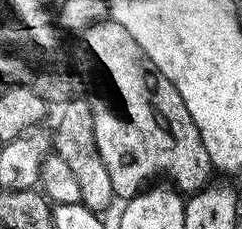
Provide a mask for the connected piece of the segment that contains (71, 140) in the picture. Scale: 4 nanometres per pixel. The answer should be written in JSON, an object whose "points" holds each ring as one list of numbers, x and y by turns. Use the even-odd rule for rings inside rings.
{"points":[[73,96,60,107,61,115,57,118,57,127,51,130,51,146,63,161,71,168,75,180,79,183,80,203,88,210,102,212,115,202,111,188,111,175,107,173,107,164,103,164,103,156,99,156,99,147,95,145,95,116,91,116,89,98]]}

